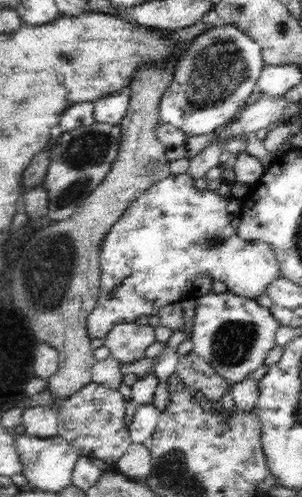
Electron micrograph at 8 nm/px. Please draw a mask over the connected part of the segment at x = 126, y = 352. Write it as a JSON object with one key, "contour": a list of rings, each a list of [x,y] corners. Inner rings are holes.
{"contour":[[[118,321],[106,335],[104,345],[119,363],[132,363],[144,358],[144,351],[156,343],[156,331],[150,324],[136,325]]]}

